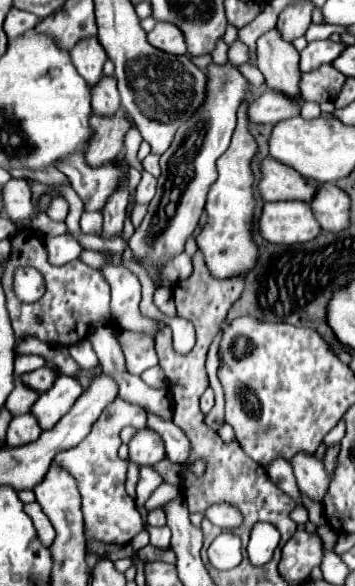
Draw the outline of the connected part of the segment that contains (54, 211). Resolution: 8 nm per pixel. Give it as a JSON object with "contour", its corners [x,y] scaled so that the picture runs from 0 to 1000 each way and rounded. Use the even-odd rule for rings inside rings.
{"contour":[[[163,334],[158,341],[141,345],[130,365],[135,365],[135,372],[152,375],[152,379],[180,379],[180,375],[186,375],[186,365],[192,365],[192,345],[186,345],[175,334]]]}

